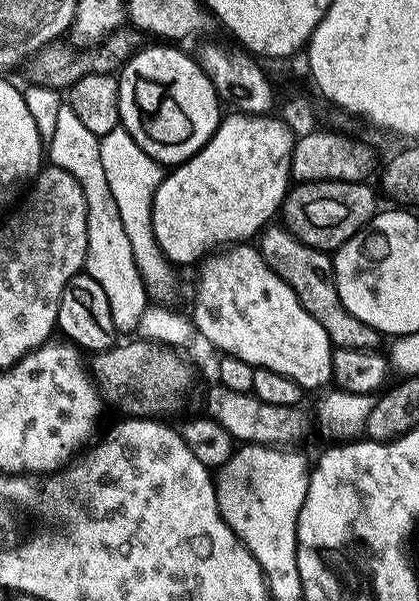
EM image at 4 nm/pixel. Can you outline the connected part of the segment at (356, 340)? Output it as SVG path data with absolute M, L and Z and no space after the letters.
M278 224L271 225L262 231L260 235L260 249L264 260L274 269L276 276L280 276L286 281L288 288L292 288L292 292L296 292L304 312L308 312L308 316L312 316L312 320L316 320L316 324L320 324L320 328L324 328L324 332L328 332L328 340L331 347L352 348L353 350L379 349L380 344L378 344L378 341L380 341L380 335L378 330L368 324L364 324L364 320L356 320L356 316L352 316L352 312L348 312L344 308L342 301L339 300L338 289L334 286L332 277L332 258L327 251L317 250L308 244L304 244L299 238L292 236L289 230Z

